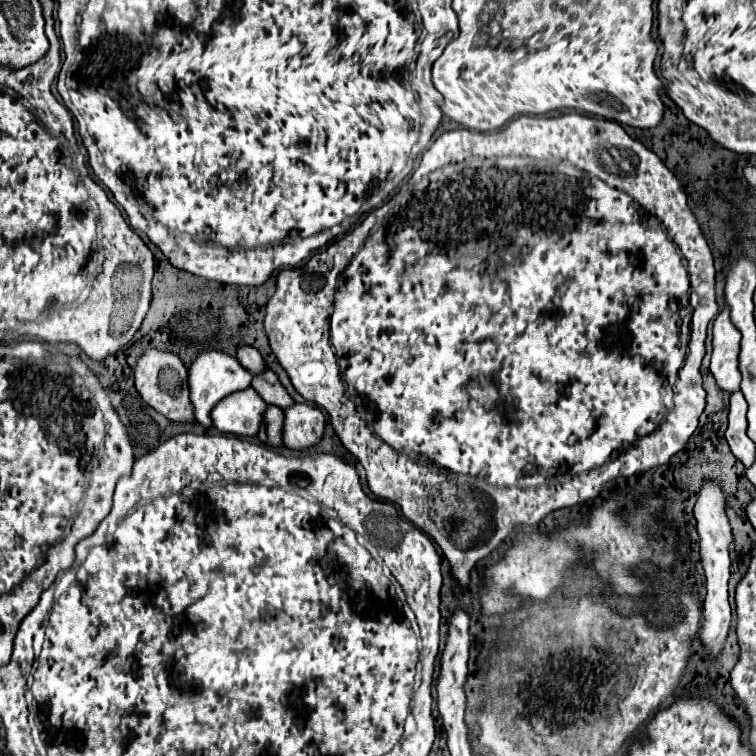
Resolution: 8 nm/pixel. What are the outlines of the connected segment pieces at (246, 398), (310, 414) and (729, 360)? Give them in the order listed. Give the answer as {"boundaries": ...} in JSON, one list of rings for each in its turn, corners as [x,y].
{"boundaries":[[[[248,387],[240,393],[232,393],[224,397],[210,413],[212,425],[220,433],[232,433],[240,437],[254,437],[260,427],[260,419],[266,403],[258,397],[258,393]]],[[[294,403],[284,409],[282,441],[286,447],[302,451],[318,443],[324,433],[324,415],[316,405]]],[[[728,305],[714,319],[714,351],[710,371],[716,377],[720,389],[732,393],[740,389],[740,371],[738,371],[738,351],[740,351],[740,331],[730,321]]]]}

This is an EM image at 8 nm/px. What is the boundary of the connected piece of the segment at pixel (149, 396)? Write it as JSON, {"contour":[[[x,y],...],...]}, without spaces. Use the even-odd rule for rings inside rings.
{"contour":[[[156,347],[146,349],[134,367],[134,385],[136,391],[142,395],[142,399],[154,407],[156,411],[160,411],[164,417],[168,417],[170,421],[194,421],[192,415],[192,405],[190,405],[190,397],[188,397],[188,383],[186,383],[188,371],[184,367],[184,363],[180,361],[178,355],[170,353],[170,351],[160,351]]]}

